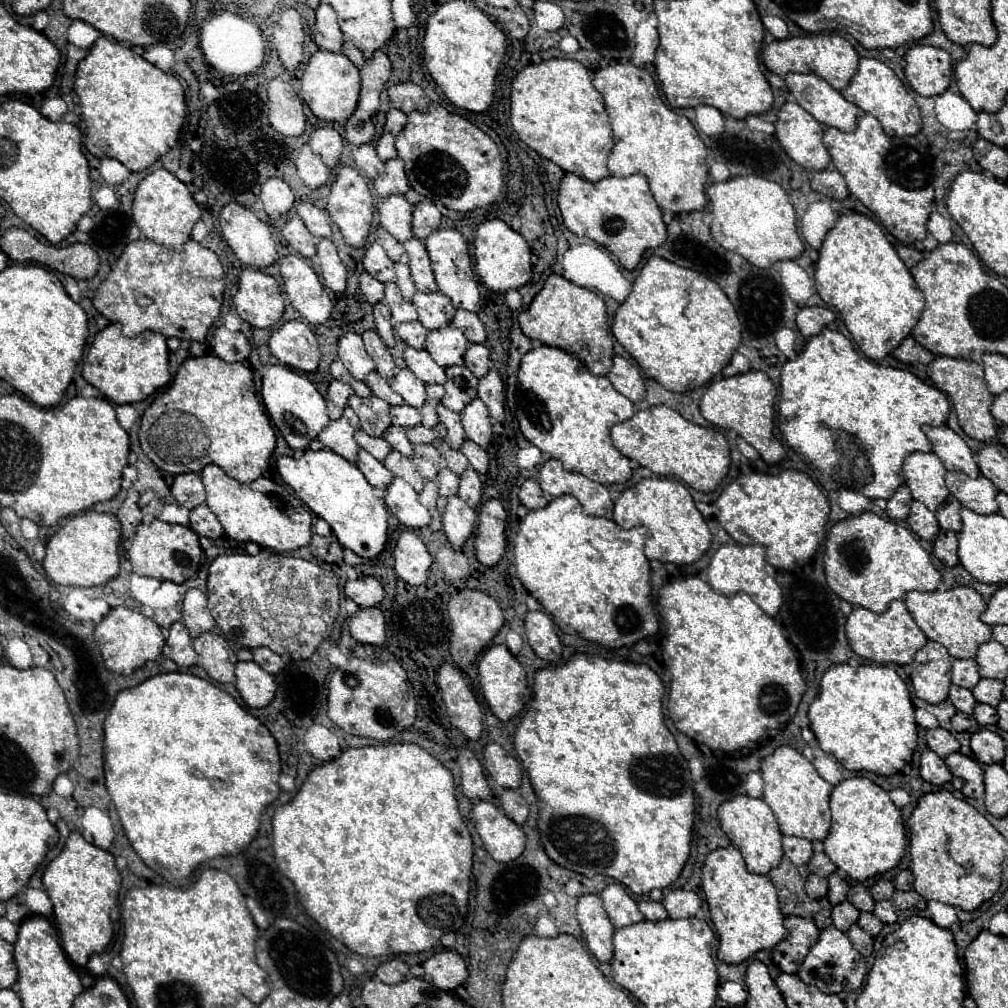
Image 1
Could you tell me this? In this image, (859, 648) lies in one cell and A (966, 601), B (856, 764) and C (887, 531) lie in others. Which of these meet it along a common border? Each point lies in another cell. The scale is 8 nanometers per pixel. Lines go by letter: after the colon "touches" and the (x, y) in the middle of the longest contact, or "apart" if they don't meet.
A: touches (915, 621)
B: touches (879, 664)
C: touches (879, 613)

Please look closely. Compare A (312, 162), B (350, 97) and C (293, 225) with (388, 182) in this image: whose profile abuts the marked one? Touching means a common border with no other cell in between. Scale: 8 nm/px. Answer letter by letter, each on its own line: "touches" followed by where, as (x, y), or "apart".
A: apart
B: apart
C: apart

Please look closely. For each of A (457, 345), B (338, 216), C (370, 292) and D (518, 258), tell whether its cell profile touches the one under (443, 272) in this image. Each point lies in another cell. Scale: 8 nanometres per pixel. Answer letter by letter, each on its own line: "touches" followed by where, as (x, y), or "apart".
A: apart
B: apart
C: apart
D: touches (472, 265)

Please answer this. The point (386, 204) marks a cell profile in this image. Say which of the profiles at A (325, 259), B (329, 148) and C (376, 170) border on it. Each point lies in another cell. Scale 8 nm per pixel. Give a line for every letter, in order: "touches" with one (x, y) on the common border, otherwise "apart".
A: apart
B: apart
C: apart

